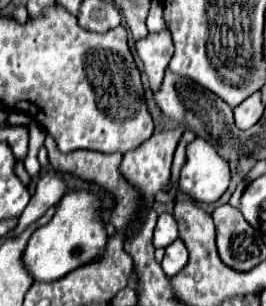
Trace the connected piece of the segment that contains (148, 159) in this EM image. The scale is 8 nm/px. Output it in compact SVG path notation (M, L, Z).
M178 124L174 130L156 132L142 146L124 154L122 174L142 192L142 200L146 204L152 204L154 194L170 180L174 150L184 130L186 126Z

